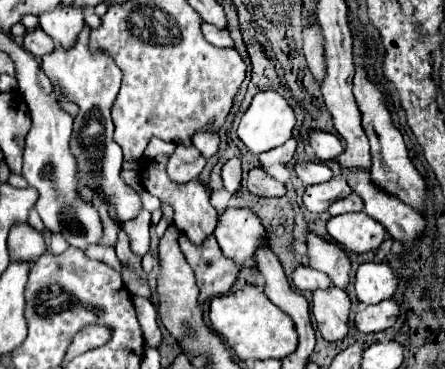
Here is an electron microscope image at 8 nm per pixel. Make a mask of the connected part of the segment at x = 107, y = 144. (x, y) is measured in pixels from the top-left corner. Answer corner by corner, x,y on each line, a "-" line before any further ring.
84,24
72,48
56,46
50,54
42,58
42,70
50,78
58,80
60,88
64,90
70,102
76,102
80,106
80,112
74,118
74,132
72,132
72,152
76,154
80,166
80,194
88,198
88,202
102,202
102,200
116,202
116,212
120,214
120,218
132,220
136,218
136,214
142,212
142,200
140,194
120,178
122,148
112,138
114,124
110,118
112,102
120,90
122,72
108,54
90,48
90,32
92,28

